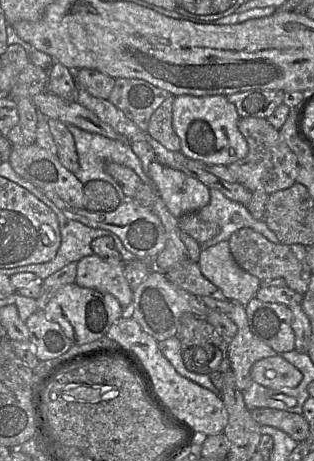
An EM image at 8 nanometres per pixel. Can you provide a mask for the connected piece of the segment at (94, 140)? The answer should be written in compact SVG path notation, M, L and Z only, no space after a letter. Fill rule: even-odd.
M66 124L66 126L74 138L79 160L79 169L74 173L74 175L82 184L92 180L102 180L108 182L116 190L120 201L122 202L123 200L126 200L127 198L124 196L119 184L105 170L105 166L108 163L114 162L131 168L138 175L141 182L151 186L153 180L144 172L142 163L138 156L132 151L130 142L109 139L99 134L87 132L71 124Z

